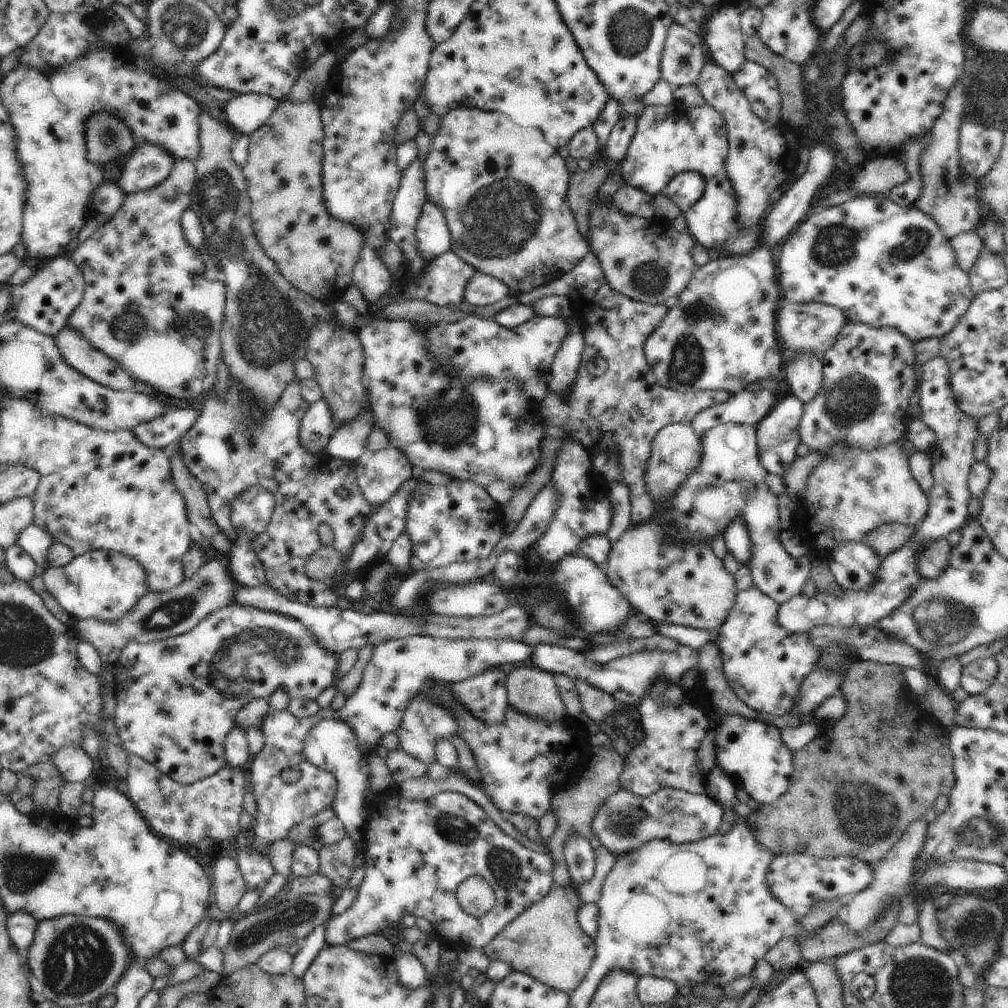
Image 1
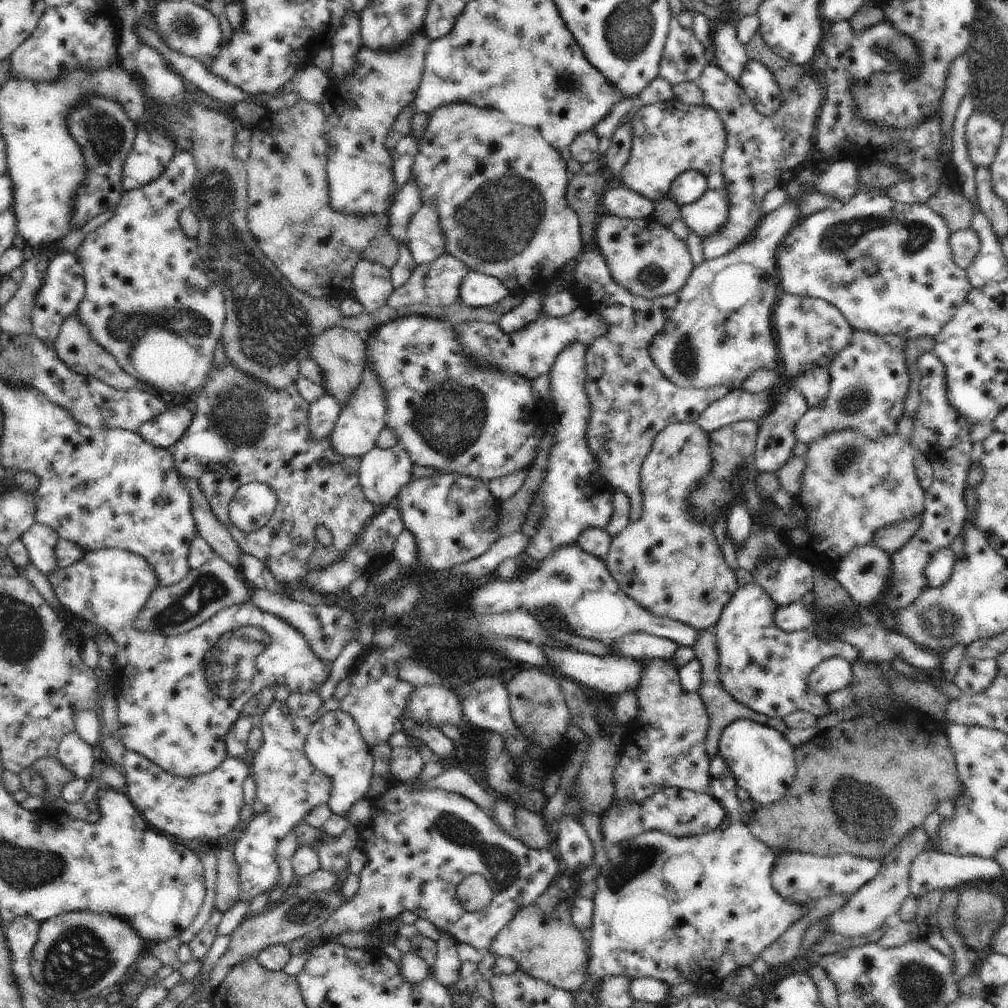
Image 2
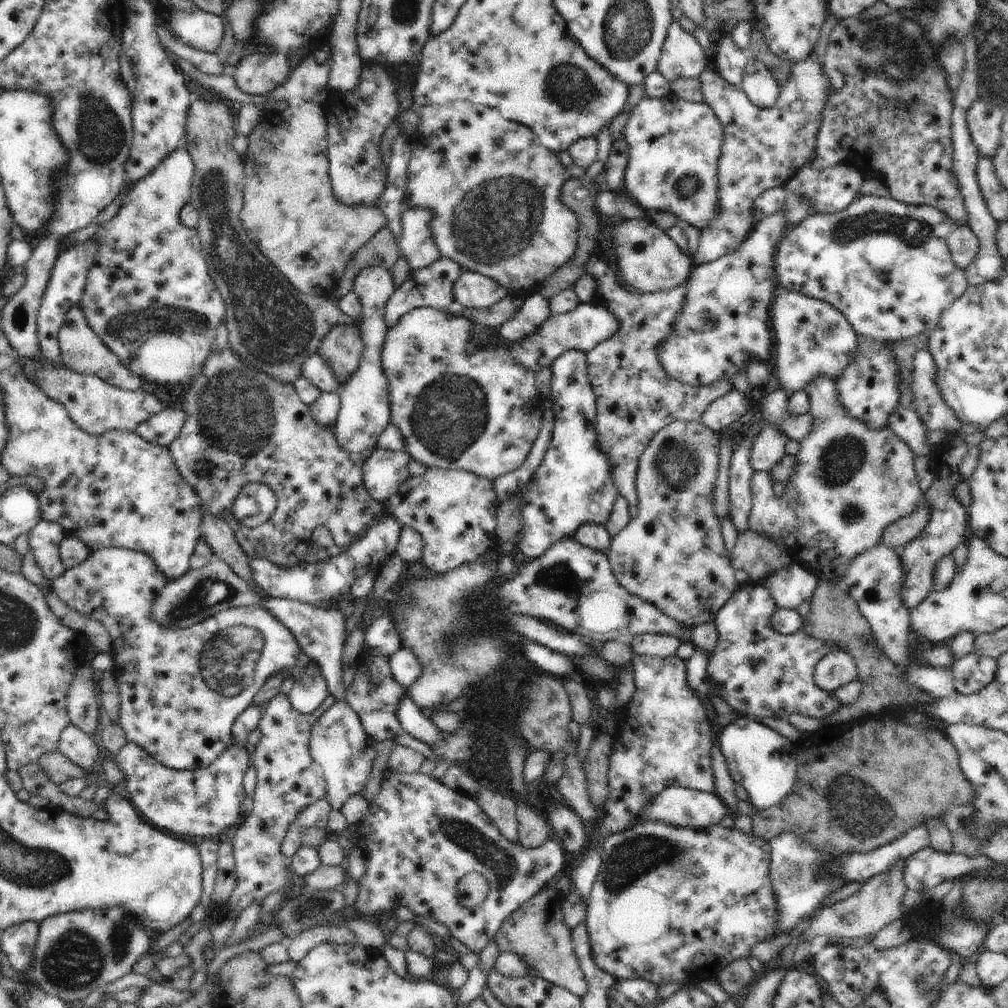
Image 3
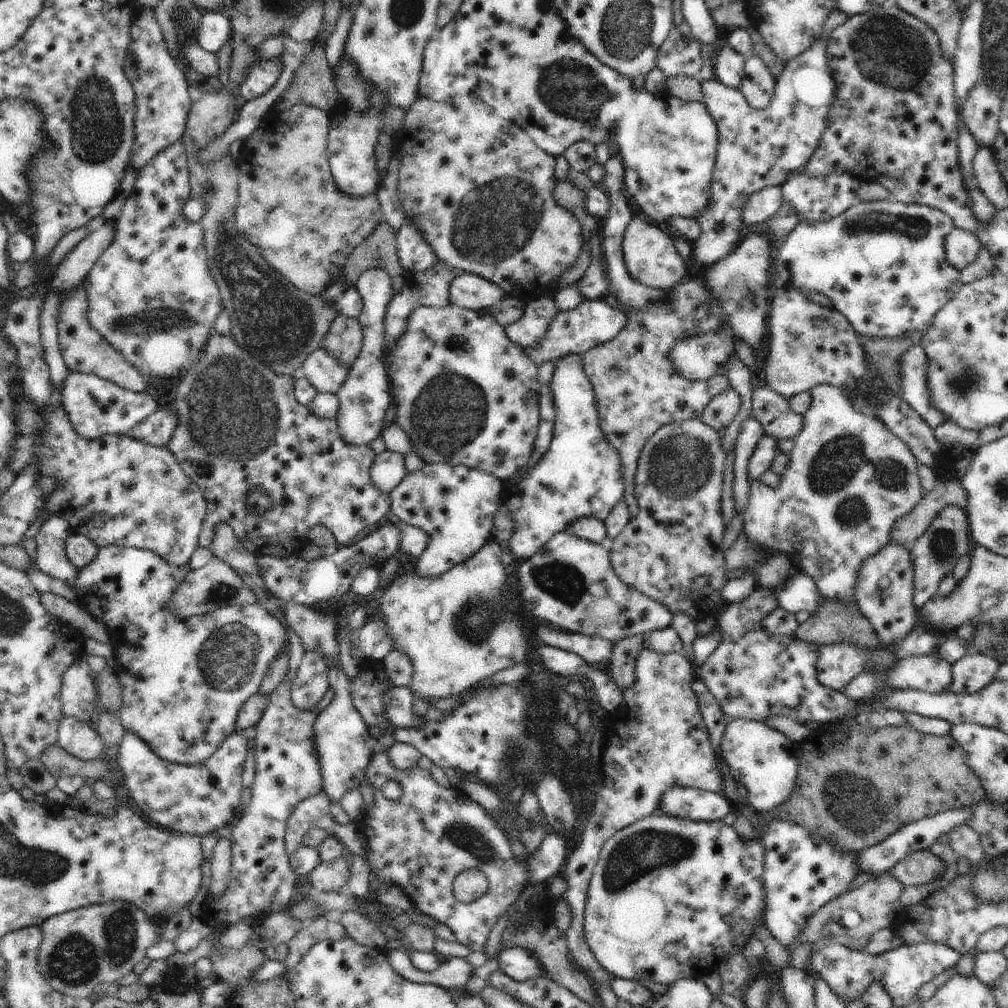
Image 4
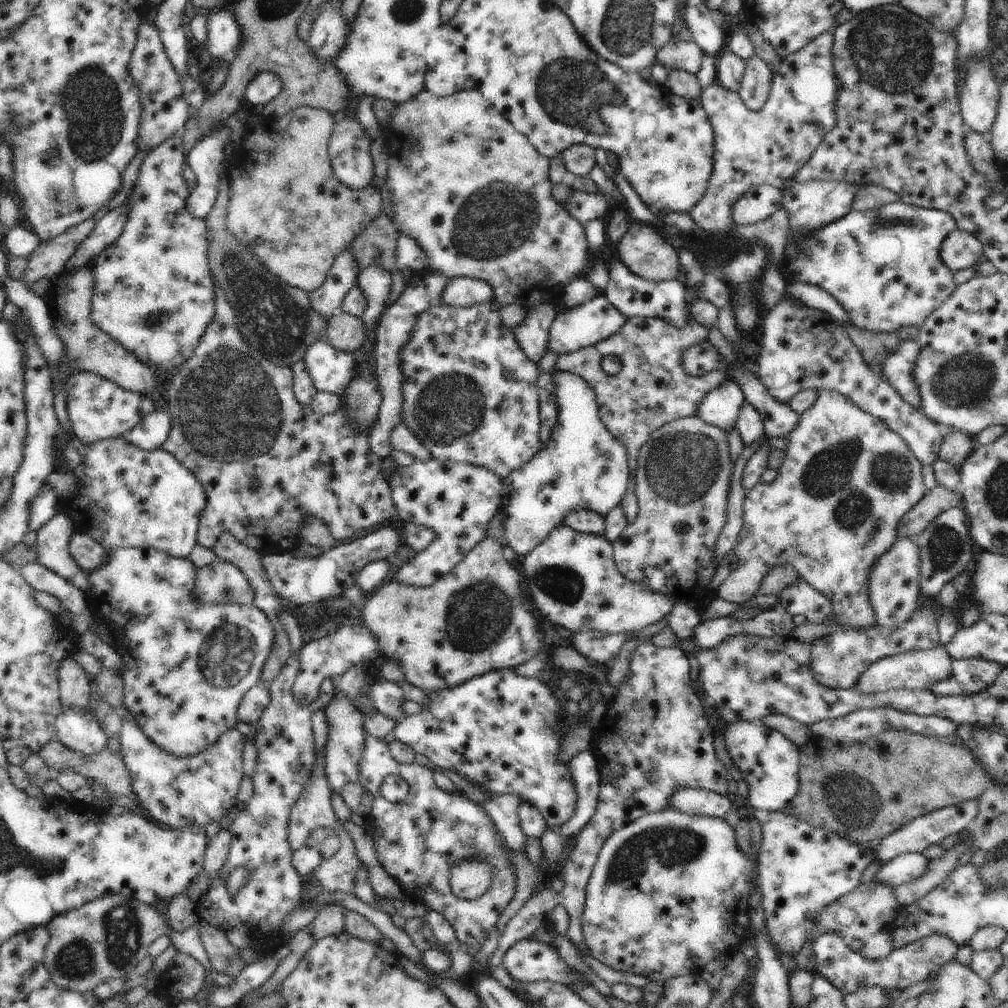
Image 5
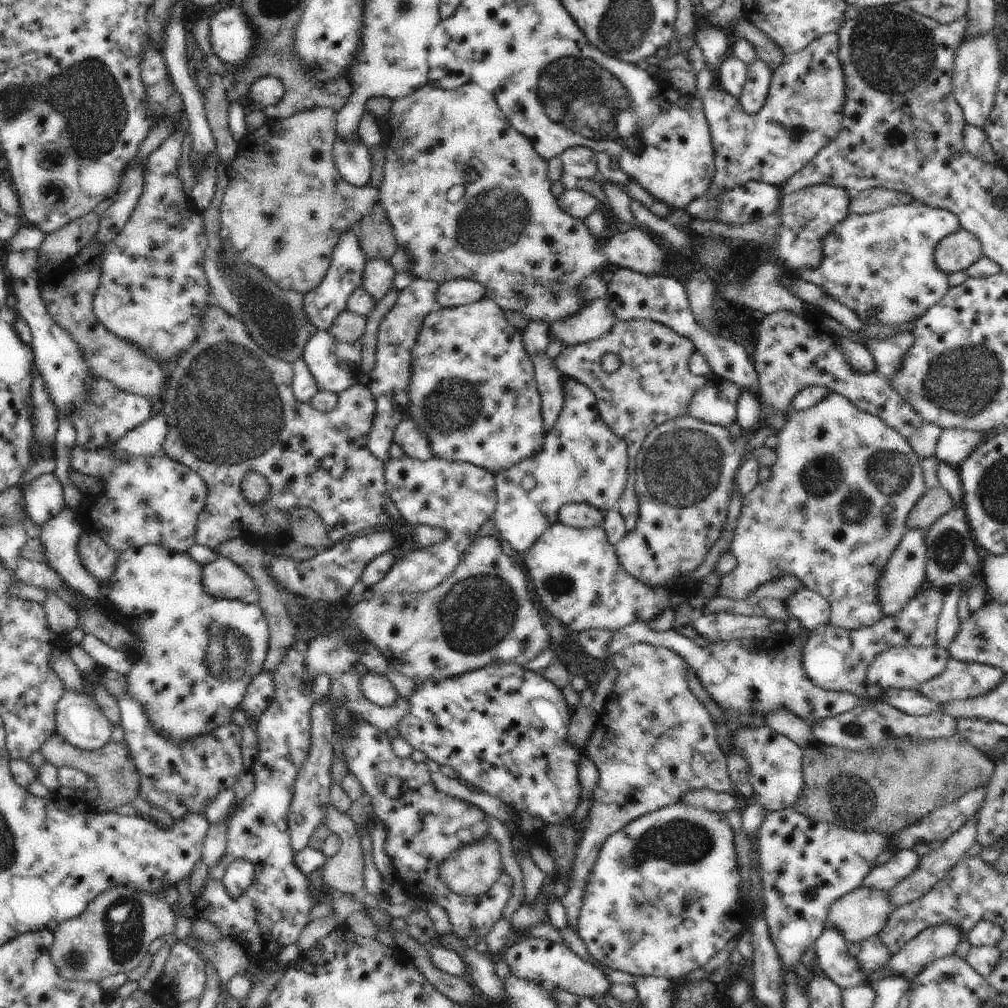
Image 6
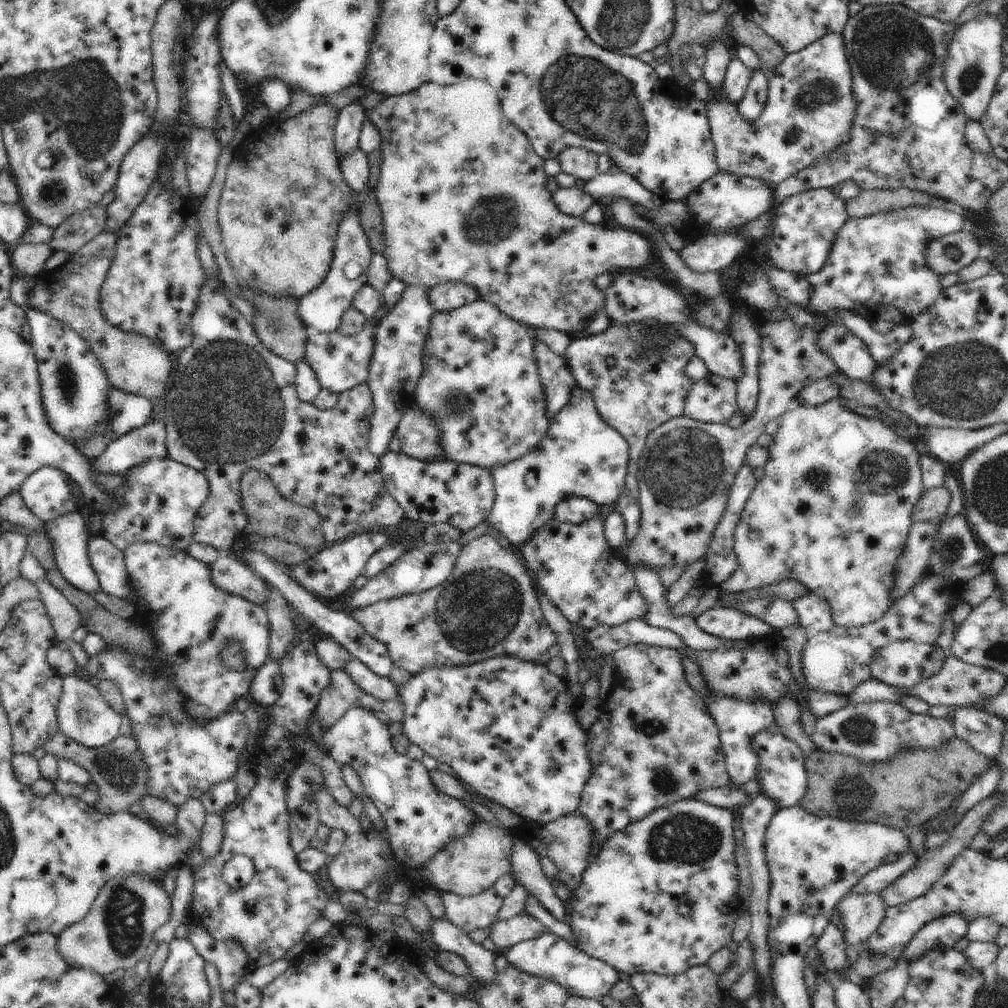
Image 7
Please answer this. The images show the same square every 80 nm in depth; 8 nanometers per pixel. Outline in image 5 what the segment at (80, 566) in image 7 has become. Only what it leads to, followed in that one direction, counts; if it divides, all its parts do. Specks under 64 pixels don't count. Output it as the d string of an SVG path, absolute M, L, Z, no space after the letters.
M59 511L37 533L37 562L61 578L70 580L82 592L88 592L88 573L78 567L70 554L70 540L75 533L75 525L70 516Z

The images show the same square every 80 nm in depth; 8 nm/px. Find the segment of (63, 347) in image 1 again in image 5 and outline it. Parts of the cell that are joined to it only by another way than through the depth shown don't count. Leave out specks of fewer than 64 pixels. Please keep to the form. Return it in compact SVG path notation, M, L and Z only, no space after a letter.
M94 260L88 266L74 268L74 271L64 269L51 280L50 290L43 298L49 309L50 317L62 336L66 346L66 362L72 372L83 371L109 379L117 386L138 394L148 394L156 386L153 366L142 364L132 352L128 352L122 344L118 344L108 332L104 332L98 324L91 320L91 300L94 294Z

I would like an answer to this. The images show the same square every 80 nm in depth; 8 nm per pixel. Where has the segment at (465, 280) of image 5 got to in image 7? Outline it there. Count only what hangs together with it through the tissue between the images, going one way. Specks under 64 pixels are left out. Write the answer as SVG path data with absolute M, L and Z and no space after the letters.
M445 282L432 287L429 297L436 312L450 312L478 300L479 292L466 283Z

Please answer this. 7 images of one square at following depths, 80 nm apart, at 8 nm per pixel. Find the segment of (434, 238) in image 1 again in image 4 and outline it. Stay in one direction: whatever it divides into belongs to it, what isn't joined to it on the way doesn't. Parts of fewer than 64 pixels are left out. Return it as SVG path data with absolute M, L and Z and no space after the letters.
M410 220L397 231L396 249L399 264L405 273L424 272L438 263L436 254L426 244L422 230Z

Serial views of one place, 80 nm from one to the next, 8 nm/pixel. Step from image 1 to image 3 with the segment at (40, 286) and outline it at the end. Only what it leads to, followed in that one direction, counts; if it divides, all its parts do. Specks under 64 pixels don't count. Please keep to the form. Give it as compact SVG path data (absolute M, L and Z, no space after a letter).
M90 238L84 244L66 249L63 254L58 256L54 268L52 268L50 282L48 282L44 296L42 296L42 306L40 306L38 312L37 326L41 354L46 360L50 360L54 366L64 366L57 337L66 312L82 299L88 272L94 264L96 254L98 254L98 242L94 238Z

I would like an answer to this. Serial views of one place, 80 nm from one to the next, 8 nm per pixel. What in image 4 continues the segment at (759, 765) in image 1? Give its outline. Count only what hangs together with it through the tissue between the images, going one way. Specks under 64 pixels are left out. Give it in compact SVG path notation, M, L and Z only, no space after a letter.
M732 719L726 726L721 741L722 755L736 782L748 788L748 802L756 812L768 813L774 810L794 792L799 768L794 754L795 745L782 732L769 728L762 721Z

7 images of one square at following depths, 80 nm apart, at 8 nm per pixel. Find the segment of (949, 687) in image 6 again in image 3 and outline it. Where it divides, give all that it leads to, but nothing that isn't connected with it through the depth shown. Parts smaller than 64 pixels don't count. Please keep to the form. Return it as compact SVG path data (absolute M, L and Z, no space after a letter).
M969 653L950 667L954 688L958 693L972 695L981 692L996 676L997 660Z

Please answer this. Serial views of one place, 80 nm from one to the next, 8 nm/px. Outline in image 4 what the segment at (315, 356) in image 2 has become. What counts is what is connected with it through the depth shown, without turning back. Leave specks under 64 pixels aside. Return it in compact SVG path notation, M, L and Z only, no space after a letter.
M337 315L330 330L322 340L321 347L326 348L338 362L348 364L356 362L363 346L363 331L360 320Z

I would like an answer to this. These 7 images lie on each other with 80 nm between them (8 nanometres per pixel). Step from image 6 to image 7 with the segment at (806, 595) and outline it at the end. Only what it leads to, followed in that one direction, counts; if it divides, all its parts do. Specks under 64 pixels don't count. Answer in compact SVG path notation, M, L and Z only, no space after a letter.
M808 592L791 603L798 615L797 624L803 626L810 637L835 625L830 605L816 593Z

